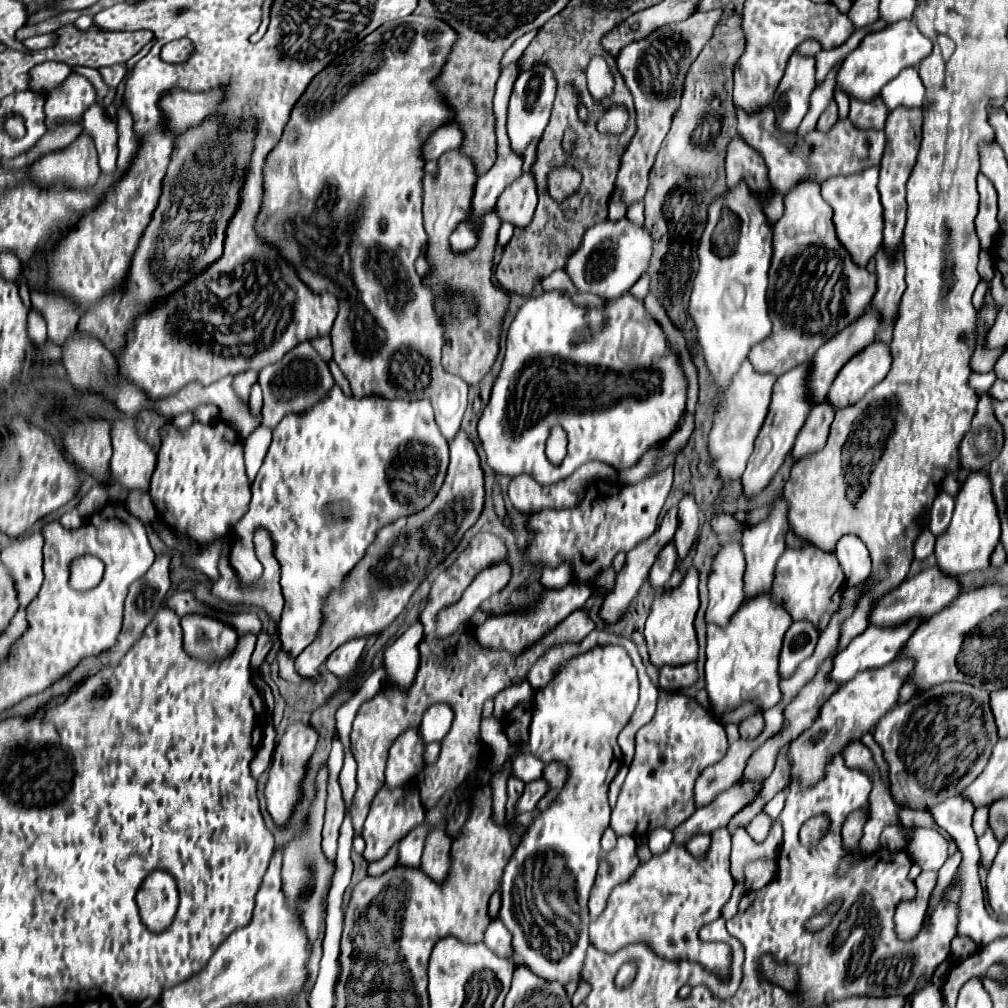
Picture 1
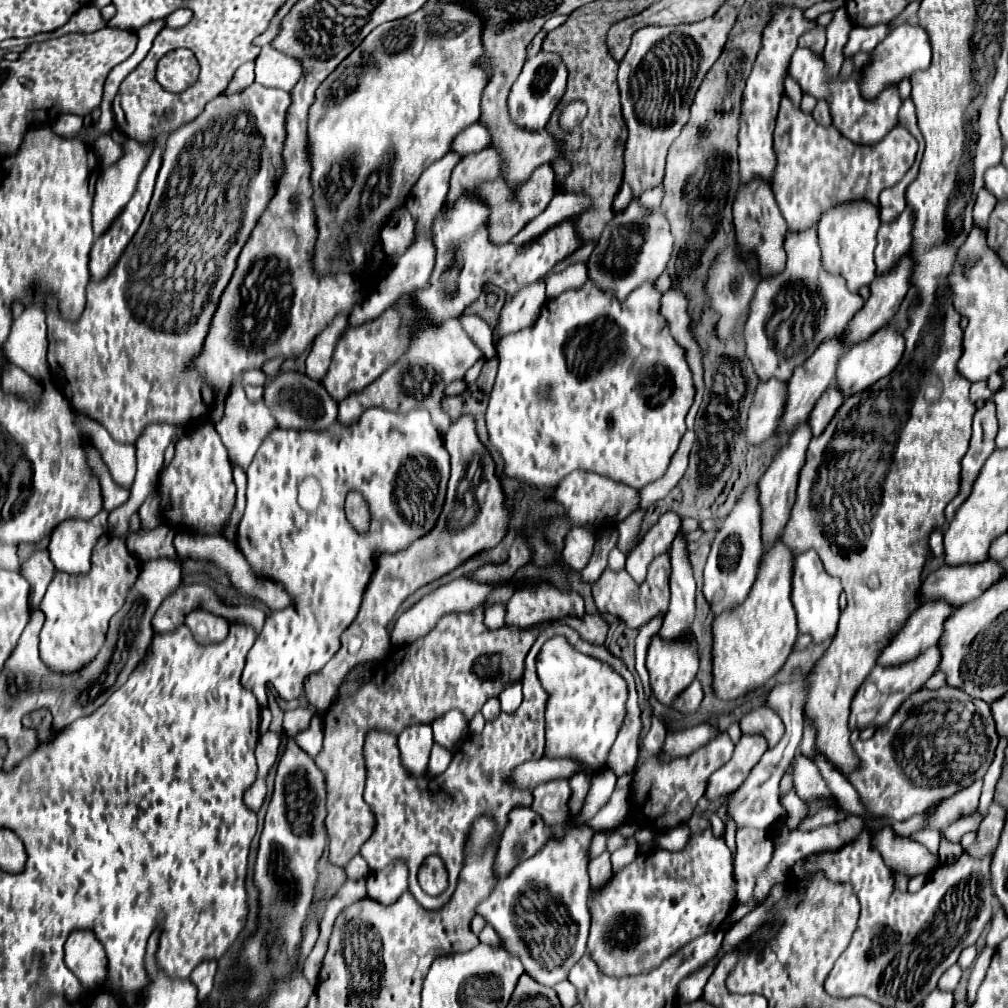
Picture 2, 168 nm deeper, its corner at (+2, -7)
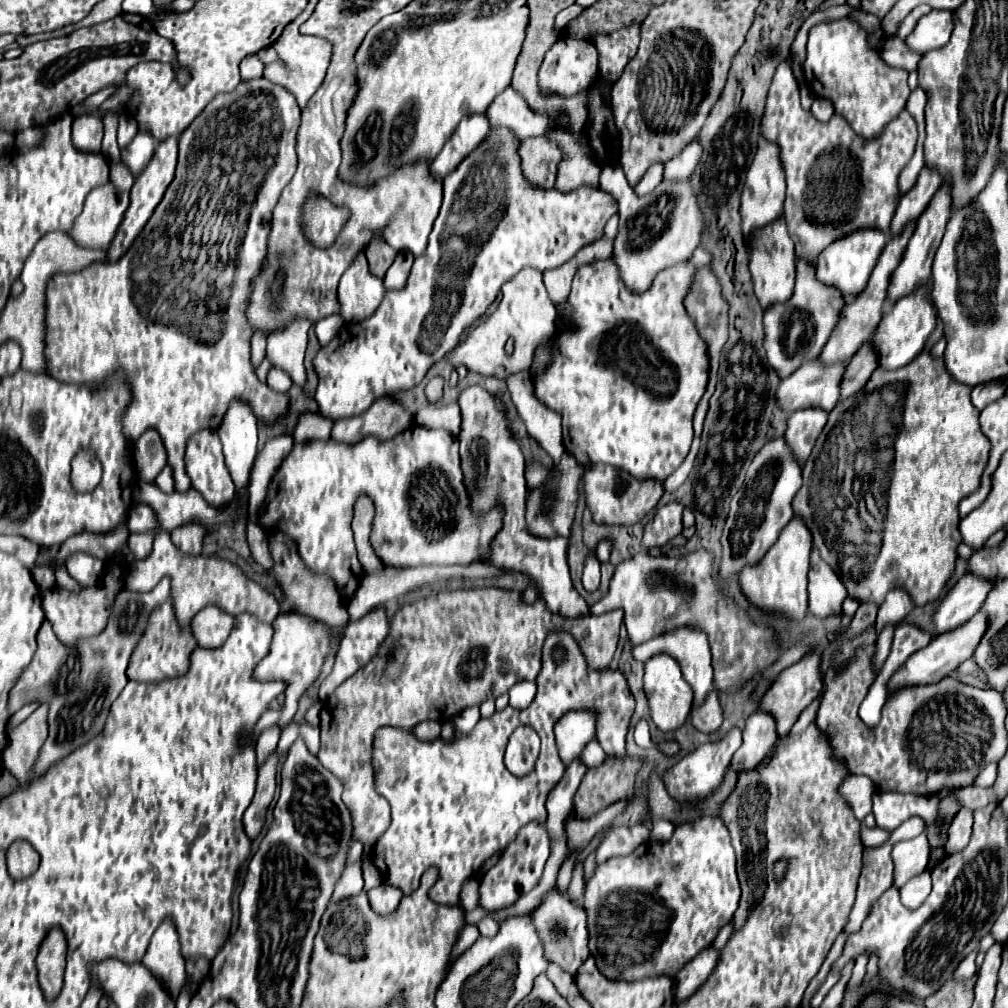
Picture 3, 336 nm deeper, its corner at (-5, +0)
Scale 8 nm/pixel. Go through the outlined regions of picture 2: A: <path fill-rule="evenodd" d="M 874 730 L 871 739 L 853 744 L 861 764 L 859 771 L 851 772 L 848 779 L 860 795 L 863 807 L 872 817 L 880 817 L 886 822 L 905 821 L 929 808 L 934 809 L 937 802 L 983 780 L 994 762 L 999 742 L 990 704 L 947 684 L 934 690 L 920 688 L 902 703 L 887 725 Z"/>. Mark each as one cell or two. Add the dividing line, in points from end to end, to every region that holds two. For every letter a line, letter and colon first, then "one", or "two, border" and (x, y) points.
A: one

